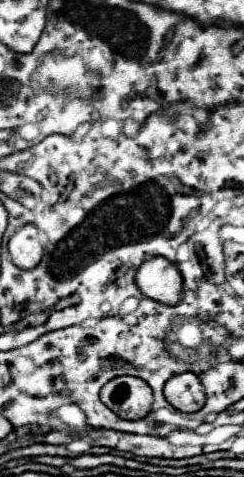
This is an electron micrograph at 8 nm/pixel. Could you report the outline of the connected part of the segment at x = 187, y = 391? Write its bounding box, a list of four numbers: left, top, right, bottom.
[163,373,205,413]

